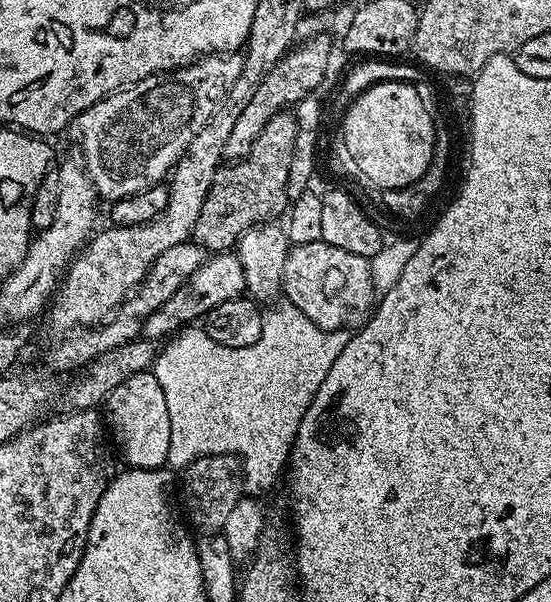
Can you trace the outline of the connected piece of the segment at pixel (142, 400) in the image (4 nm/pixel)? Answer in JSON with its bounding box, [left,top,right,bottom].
[103,372,171,470]

